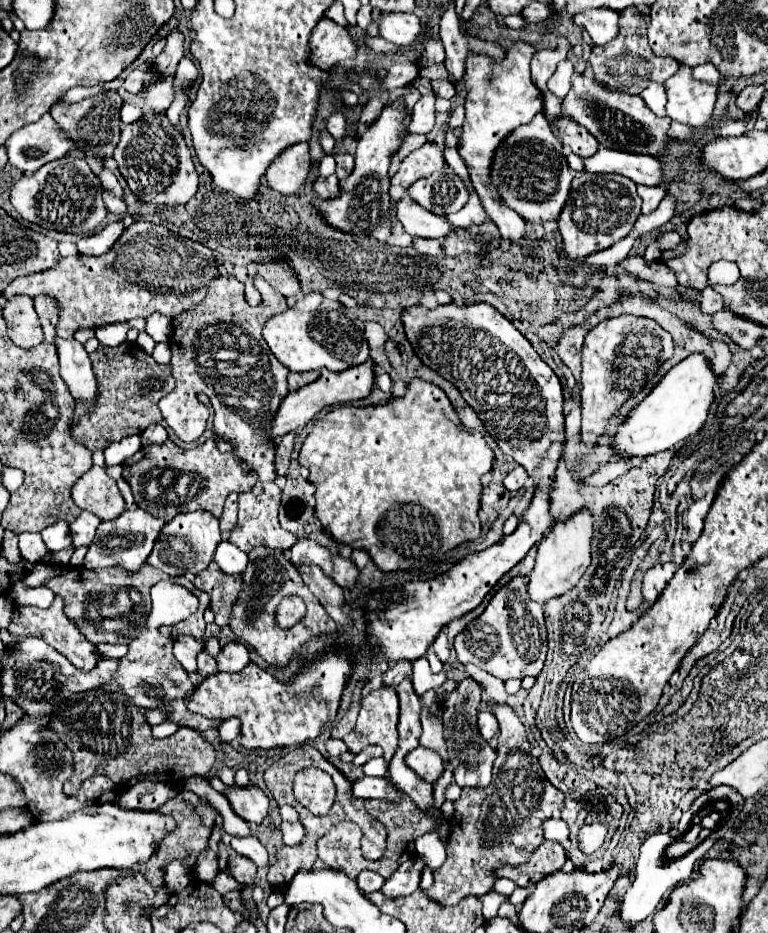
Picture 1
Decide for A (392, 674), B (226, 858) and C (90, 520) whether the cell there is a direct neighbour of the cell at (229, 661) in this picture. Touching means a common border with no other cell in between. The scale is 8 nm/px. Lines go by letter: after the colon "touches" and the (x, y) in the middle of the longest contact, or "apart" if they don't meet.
A: apart
B: apart
C: apart

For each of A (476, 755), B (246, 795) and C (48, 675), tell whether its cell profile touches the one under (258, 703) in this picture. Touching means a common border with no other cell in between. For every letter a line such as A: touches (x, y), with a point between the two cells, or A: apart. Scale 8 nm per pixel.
A: apart
B: apart
C: apart

